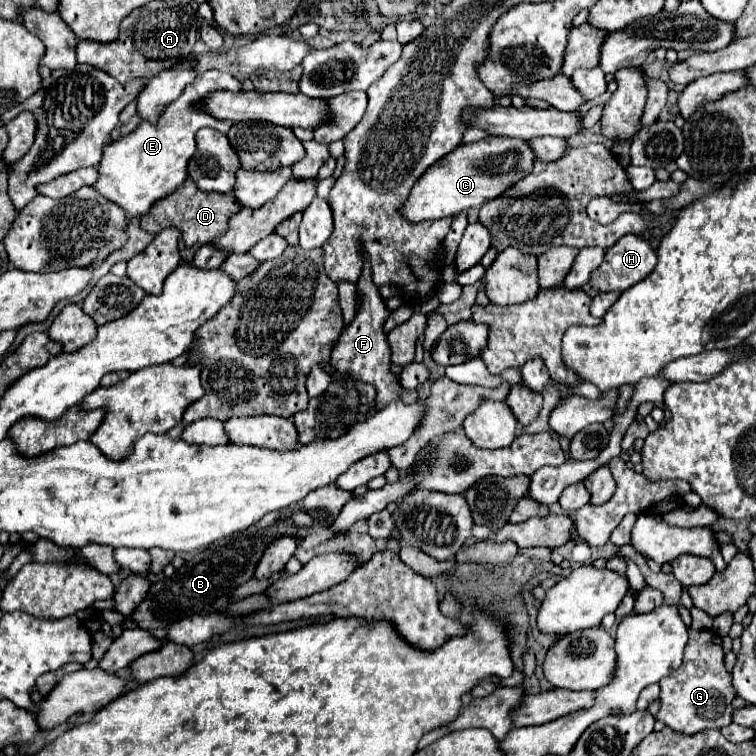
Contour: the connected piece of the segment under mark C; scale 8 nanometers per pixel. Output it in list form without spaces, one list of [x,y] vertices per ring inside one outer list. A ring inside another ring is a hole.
[[[487,136],[473,144],[461,144],[453,152],[445,154],[441,162],[429,166],[429,170],[409,192],[405,206],[401,206],[401,216],[409,222],[423,222],[455,216],[467,208],[481,206],[525,178],[525,174],[529,174],[533,168],[533,160],[535,156],[527,142],[517,138]]]

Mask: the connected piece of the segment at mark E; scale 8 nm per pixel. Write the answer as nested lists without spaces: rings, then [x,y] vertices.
[[[207,70],[201,76],[197,76],[195,82],[185,86],[181,98],[177,98],[165,108],[157,124],[141,122],[137,130],[105,146],[103,158],[99,162],[99,180],[95,182],[93,188],[99,194],[103,194],[107,200],[119,204],[129,218],[147,214],[155,200],[171,194],[187,178],[187,164],[197,148],[195,144],[197,130],[203,126],[209,126],[219,132],[227,132],[233,126],[233,122],[213,118],[201,108],[201,102],[211,92],[217,92],[217,90],[241,92],[243,82],[219,70]]]

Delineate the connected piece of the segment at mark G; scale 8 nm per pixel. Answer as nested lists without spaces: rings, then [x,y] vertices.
[[[691,630],[681,670],[669,674],[669,678],[661,678],[659,686],[661,710],[655,718],[663,720],[669,728],[683,734],[697,734],[707,728],[723,728],[731,724],[731,700],[735,698],[735,690],[731,686],[731,676],[727,674],[723,664],[721,638],[715,632]]]

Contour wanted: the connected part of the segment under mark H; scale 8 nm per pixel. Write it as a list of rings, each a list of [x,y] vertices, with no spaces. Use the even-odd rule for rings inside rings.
[[[625,234],[615,246],[611,246],[611,248],[607,250],[603,264],[591,274],[591,280],[589,280],[589,282],[591,282],[593,288],[599,290],[599,294],[597,294],[597,296],[593,298],[593,302],[591,302],[591,314],[593,314],[595,318],[603,318],[603,314],[605,314],[605,312],[613,306],[613,302],[619,298],[619,292],[631,288],[633,284],[637,284],[637,282],[641,282],[645,276],[649,276],[649,274],[653,272],[655,264],[657,264],[657,254],[655,254],[655,250],[651,248],[651,244],[649,244],[645,238],[637,236],[637,234]]]

